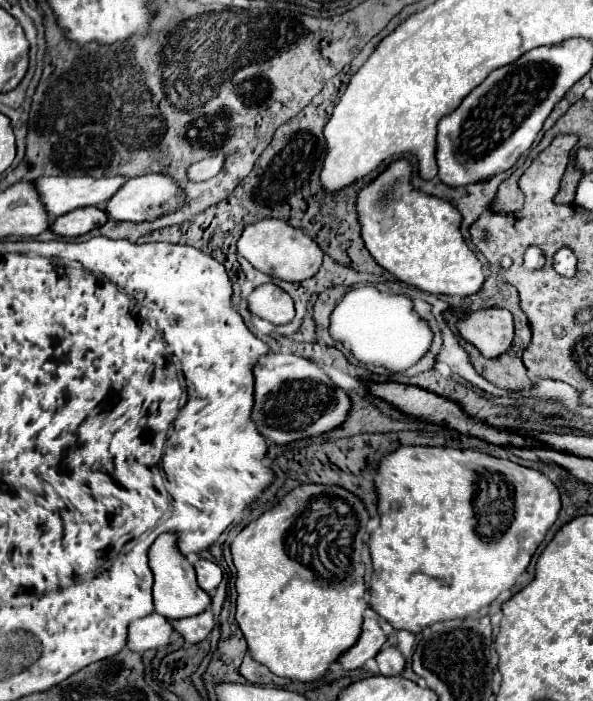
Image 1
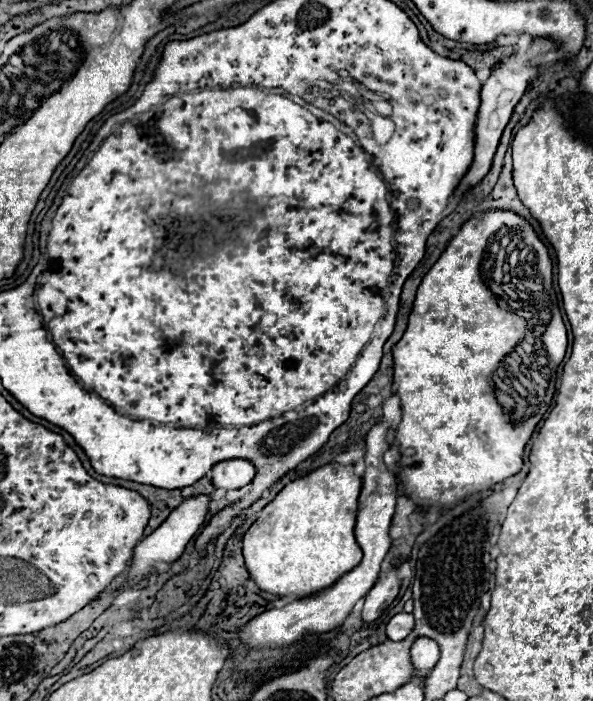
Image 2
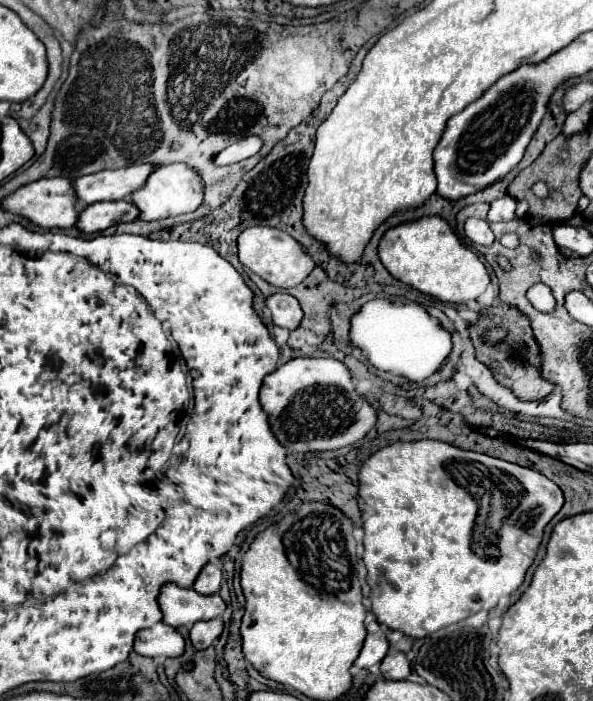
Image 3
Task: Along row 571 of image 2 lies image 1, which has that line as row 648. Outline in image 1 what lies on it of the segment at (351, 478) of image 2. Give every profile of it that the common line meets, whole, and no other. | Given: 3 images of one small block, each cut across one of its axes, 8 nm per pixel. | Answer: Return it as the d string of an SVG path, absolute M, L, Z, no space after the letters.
M304 484L286 494L278 506L264 512L256 522L248 524L230 546L232 560L238 570L236 620L248 642L248 654L280 678L300 682L320 680L326 676L328 666L338 662L338 658L360 638L362 612L368 604L364 599L365 566L358 546L352 546L360 528L360 522L356 522L356 512L366 512L366 508L354 494L338 486Z

